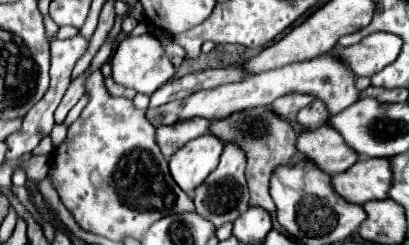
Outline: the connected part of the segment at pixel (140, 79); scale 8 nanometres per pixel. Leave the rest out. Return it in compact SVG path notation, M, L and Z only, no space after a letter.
M143 34L143 36L127 36L119 42L115 54L111 56L111 68L113 68L113 80L125 88L133 88L141 94L151 96L159 86L163 86L165 82L169 82L175 74L175 68L171 64L171 60L165 56L161 44L157 38Z

